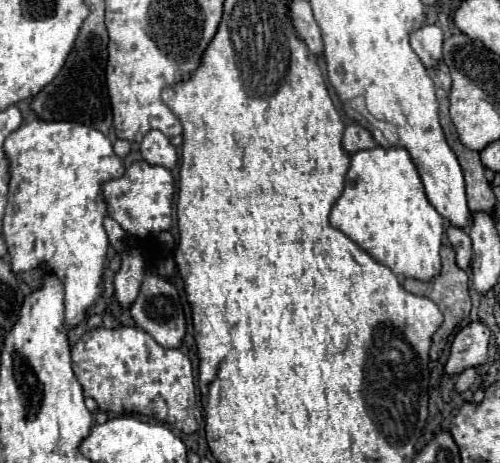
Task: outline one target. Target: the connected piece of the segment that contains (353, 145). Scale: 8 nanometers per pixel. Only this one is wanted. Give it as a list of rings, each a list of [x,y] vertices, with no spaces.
[[[352,123],[352,125],[348,125],[346,131],[344,131],[342,145],[344,145],[344,149],[352,155],[352,153],[362,151],[362,149],[372,149],[372,147],[376,147],[378,143],[374,141],[372,133],[370,133],[366,127],[362,127],[362,125],[358,125],[358,123]]]

